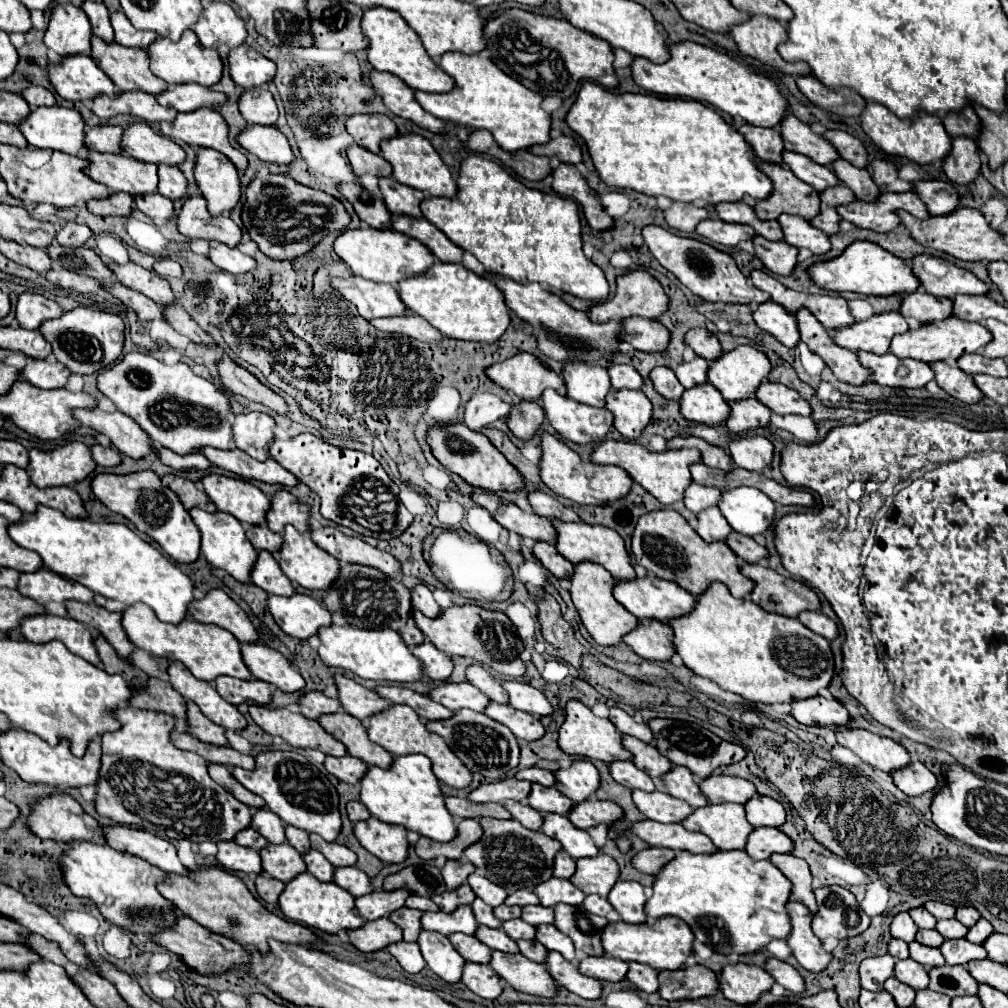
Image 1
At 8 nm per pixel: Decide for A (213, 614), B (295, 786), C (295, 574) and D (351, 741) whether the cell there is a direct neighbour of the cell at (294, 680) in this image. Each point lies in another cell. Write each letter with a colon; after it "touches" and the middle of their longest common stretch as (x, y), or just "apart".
A: touches (249, 642)
B: apart
C: apart
D: apart

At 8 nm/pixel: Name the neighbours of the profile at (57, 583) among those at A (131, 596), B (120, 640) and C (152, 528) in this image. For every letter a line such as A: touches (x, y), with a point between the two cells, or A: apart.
A: touches (69, 579)
B: touches (78, 600)
C: apart

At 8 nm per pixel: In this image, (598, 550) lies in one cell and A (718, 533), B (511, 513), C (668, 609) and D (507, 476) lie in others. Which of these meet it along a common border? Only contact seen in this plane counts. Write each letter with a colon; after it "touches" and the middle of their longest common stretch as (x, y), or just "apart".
A: apart
B: touches (555, 531)
C: touches (626, 580)
D: apart

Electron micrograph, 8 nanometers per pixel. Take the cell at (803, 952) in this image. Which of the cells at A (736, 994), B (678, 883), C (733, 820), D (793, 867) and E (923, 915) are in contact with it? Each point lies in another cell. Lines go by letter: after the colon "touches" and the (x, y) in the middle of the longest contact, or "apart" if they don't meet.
A: apart
B: touches (789, 919)
C: apart
D: touches (802, 903)
E: apart

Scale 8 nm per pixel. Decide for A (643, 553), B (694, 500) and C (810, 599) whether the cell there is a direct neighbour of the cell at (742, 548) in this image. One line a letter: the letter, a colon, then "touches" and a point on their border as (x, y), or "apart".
A: touches (733, 551)
B: apart
C: touches (754, 563)

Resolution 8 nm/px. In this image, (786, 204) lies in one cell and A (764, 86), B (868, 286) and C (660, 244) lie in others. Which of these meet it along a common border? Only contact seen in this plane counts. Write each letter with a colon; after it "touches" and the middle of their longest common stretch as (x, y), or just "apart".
A: apart
B: apart
C: apart

